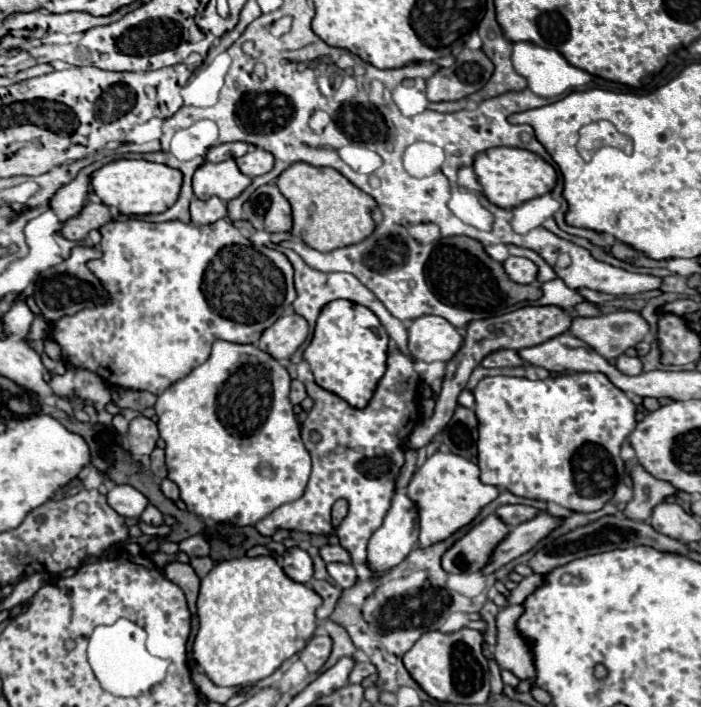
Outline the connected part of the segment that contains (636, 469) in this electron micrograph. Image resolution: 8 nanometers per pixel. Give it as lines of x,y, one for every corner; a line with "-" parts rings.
632,465
630,475
632,475
632,481
634,481
634,489
632,489
634,497
630,499
630,503
622,511
626,519
632,519
632,521
650,519
652,509
658,503
666,501
668,497
674,497
674,493
676,493
676,489
670,483
654,479
640,465

